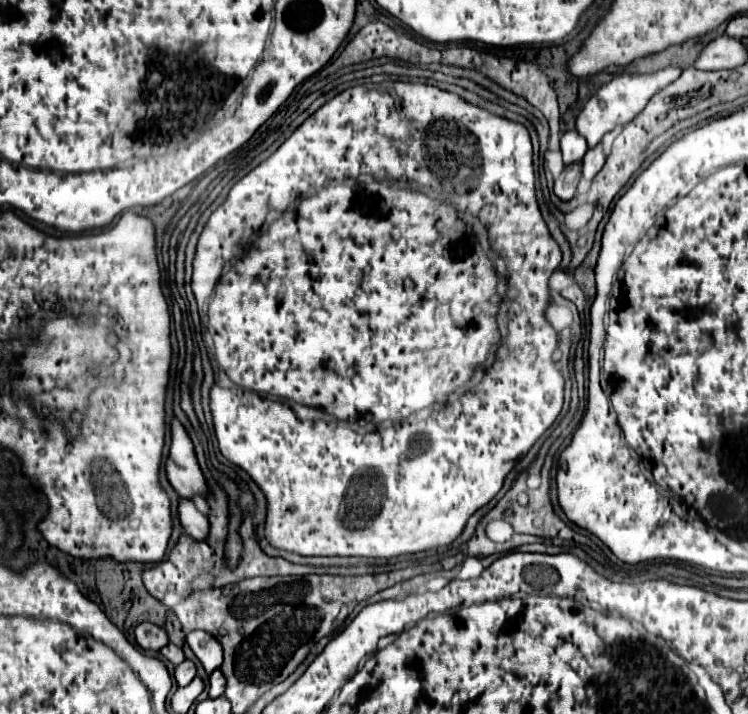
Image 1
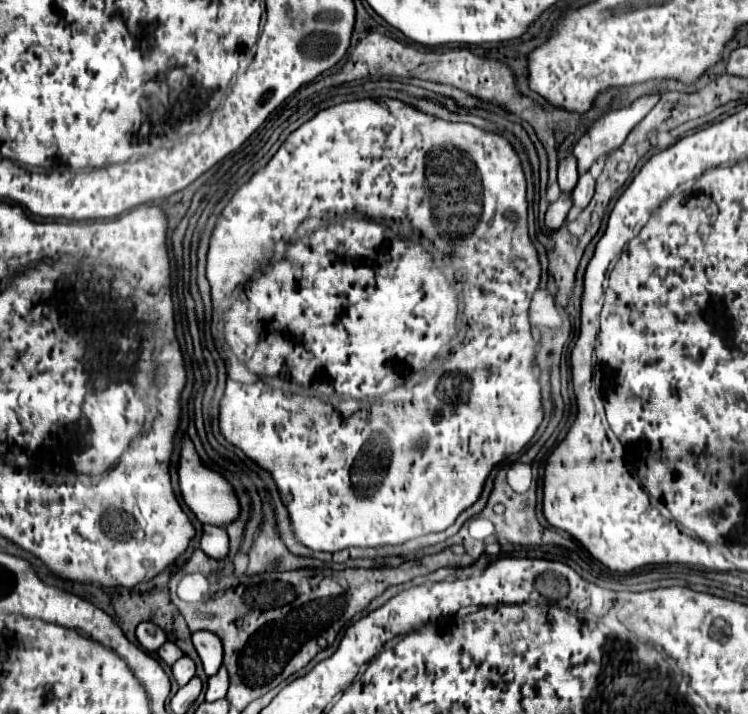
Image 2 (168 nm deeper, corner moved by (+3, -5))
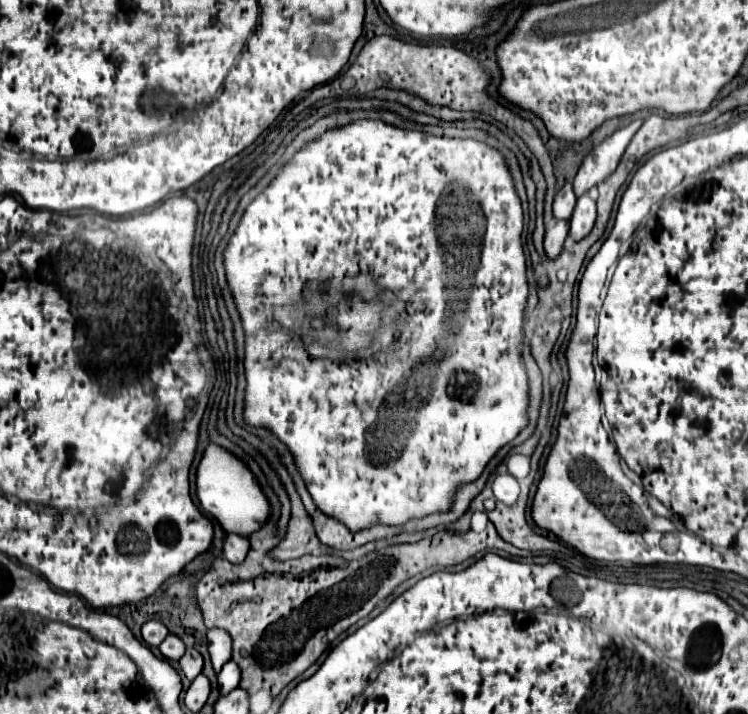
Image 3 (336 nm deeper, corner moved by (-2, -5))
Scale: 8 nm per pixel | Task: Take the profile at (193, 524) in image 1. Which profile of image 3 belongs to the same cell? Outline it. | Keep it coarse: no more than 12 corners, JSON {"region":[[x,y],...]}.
{"region":[[237,533],[223,539],[223,557],[241,563],[249,551],[249,539]]}

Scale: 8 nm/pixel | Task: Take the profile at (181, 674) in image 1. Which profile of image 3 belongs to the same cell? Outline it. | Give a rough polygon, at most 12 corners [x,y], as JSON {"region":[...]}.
{"region":[[195,649],[179,659],[183,675],[193,681],[203,669],[203,657]]}

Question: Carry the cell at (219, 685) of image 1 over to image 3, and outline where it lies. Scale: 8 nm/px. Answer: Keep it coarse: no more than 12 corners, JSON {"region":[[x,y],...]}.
{"region":[[227,661],[217,675],[219,693],[231,693],[239,685],[237,663]]}

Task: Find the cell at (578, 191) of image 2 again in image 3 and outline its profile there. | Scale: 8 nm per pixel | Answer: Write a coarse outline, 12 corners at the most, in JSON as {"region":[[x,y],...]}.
{"region":[[589,193],[577,199],[569,219],[575,241],[595,223],[595,201]]}

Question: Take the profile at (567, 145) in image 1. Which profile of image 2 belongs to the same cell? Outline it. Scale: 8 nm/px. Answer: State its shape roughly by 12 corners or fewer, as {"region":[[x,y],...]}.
{"region":[[574,155],[560,161],[558,185],[562,193],[576,187],[578,171]]}

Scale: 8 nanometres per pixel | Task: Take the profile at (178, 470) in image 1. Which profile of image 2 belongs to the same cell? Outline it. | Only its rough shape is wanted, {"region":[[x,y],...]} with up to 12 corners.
{"region":[[182,439],[180,489],[202,521],[226,527],[240,515],[232,483]]}

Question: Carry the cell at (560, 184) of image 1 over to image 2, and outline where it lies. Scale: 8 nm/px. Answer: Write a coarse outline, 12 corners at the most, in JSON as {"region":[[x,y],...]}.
{"region":[[562,193],[556,203],[548,207],[546,227],[560,229],[566,221],[572,197]]}

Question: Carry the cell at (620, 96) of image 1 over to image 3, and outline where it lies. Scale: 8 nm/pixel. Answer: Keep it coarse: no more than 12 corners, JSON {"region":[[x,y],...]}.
{"region":[[643,119],[619,127],[583,159],[577,197],[619,165]]}

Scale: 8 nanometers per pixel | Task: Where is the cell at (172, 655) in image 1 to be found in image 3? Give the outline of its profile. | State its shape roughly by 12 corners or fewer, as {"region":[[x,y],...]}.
{"region":[[167,635],[159,645],[165,659],[177,661],[185,645],[177,635]]}

